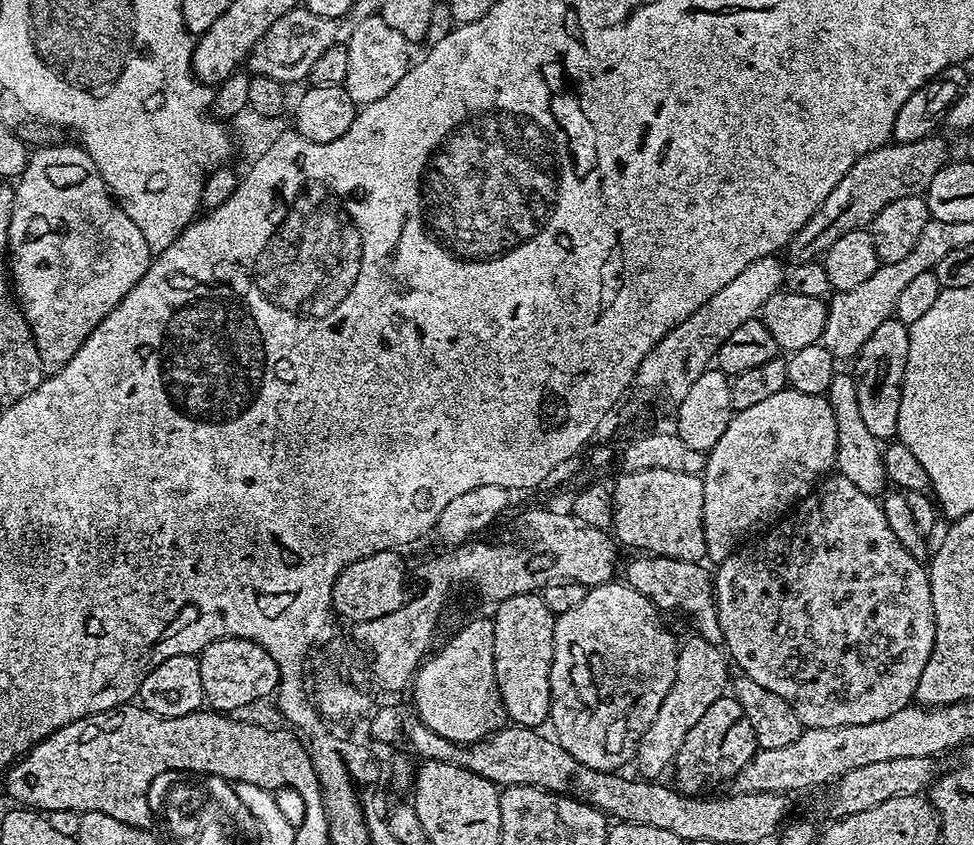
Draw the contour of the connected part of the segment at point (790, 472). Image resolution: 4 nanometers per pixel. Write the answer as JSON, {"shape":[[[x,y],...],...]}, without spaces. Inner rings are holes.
{"shape":[[[786,387],[778,394],[750,406],[750,410],[735,413],[730,426],[726,426],[726,434],[722,434],[711,452],[707,453],[708,461],[702,473],[707,559],[719,566],[731,552],[736,551],[745,539],[743,536],[755,524],[762,523],[775,512],[783,513],[791,509],[794,502],[807,496],[822,474],[835,465],[837,446],[838,426],[834,426],[834,410],[830,410],[827,396],[798,394],[798,390]]]}

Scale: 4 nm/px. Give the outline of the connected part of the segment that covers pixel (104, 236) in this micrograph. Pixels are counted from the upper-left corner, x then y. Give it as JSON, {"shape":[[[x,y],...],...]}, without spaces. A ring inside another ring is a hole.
{"shape":[[[75,143],[40,146],[28,157],[28,169],[14,184],[12,217],[8,231],[10,284],[38,346],[45,373],[58,371],[90,338],[90,334],[134,290],[134,286],[152,265],[152,247],[142,238],[142,230],[130,222],[127,214],[110,195],[98,166]]]}

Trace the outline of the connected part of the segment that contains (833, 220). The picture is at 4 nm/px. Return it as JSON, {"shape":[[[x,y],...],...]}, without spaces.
{"shape":[[[931,134],[909,144],[889,142],[858,158],[858,162],[854,162],[854,166],[846,170],[842,182],[838,182],[838,186],[834,186],[834,190],[826,194],[826,202],[822,202],[822,206],[814,210],[806,226],[802,226],[802,230],[794,234],[786,249],[786,256],[789,256],[787,259],[792,264],[797,264],[823,257],[842,234],[850,234],[850,230],[855,228],[868,228],[882,206],[898,202],[898,198],[924,196],[934,174],[938,174],[938,170],[942,170],[950,160],[948,144],[938,135]]]}

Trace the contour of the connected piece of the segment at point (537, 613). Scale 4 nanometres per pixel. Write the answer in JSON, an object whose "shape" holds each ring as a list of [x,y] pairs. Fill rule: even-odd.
{"shape":[[[527,592],[518,594],[514,598],[506,598],[502,603],[495,605],[496,616],[491,617],[494,626],[494,670],[498,690],[502,694],[504,711],[507,719],[513,725],[522,728],[539,729],[540,723],[549,719],[552,710],[552,699],[550,698],[550,666],[554,654],[554,626],[556,617],[552,615],[546,606],[543,595]]]}

